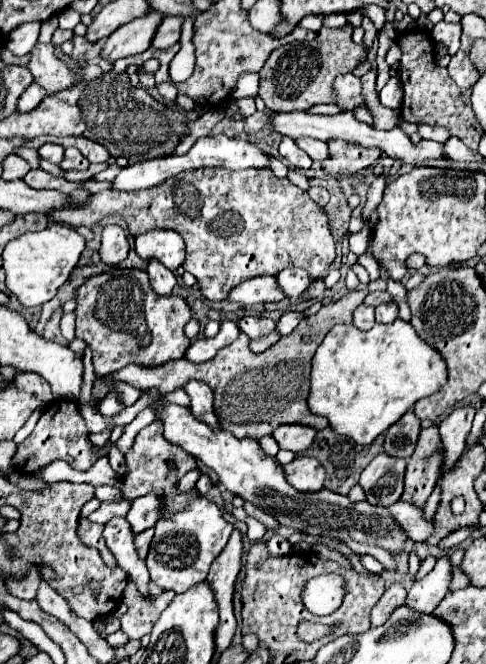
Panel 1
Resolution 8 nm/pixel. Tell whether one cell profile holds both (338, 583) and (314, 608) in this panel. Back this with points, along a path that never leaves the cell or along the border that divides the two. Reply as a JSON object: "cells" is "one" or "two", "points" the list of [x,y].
{"cells":"one","points":[[326,594]]}

